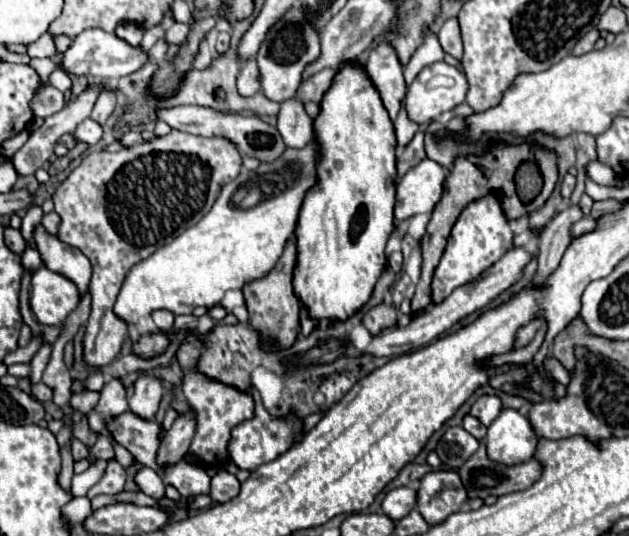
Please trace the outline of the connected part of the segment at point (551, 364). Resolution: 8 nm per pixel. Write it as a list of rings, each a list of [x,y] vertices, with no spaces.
[[[548,357],[546,359],[546,363],[544,363],[544,369],[558,381],[558,383],[562,383],[562,385],[568,385],[568,381],[570,381],[570,375],[568,375],[568,371],[562,367],[562,363],[558,363],[558,359],[556,357]]]

